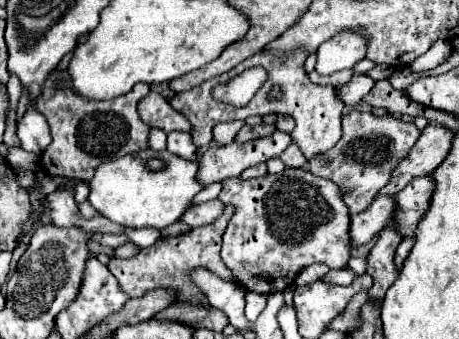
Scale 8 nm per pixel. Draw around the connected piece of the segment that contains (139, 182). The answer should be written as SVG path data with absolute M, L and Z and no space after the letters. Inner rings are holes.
M144 149L140 153L132 153L114 161L106 161L96 169L94 179L90 181L88 201L98 209L104 217L114 223L138 229L138 227L154 227L164 229L178 221L192 199L204 189L198 181L198 161L186 161L174 153Z

